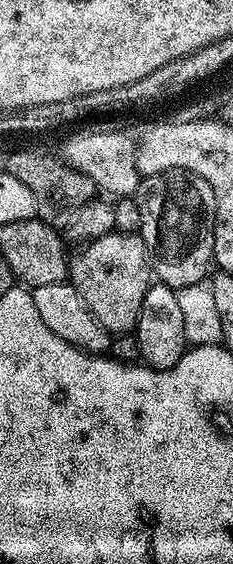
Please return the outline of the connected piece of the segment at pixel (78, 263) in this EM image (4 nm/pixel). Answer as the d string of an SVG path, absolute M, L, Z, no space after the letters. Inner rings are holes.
M111 232L82 244L69 262L68 280L83 295L83 303L103 323L110 334L127 333L137 328L143 295L151 284L149 252L140 233Z

